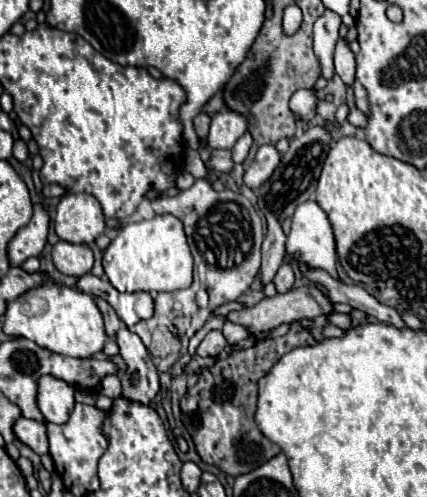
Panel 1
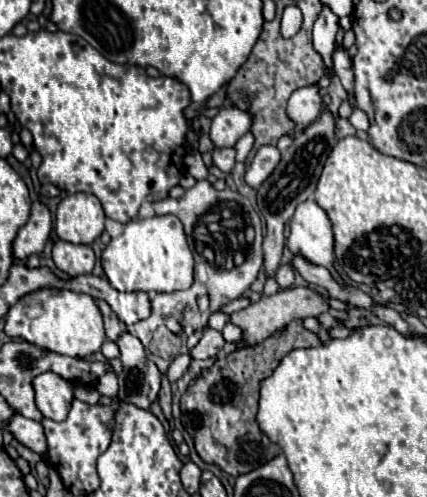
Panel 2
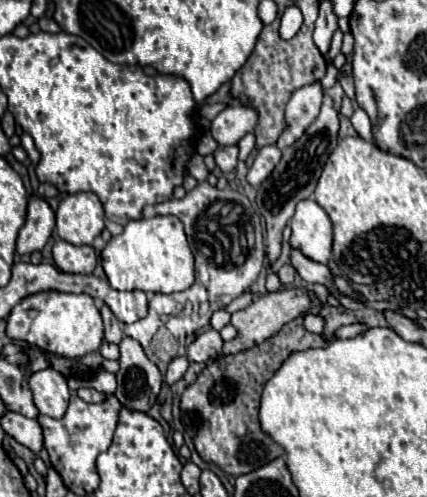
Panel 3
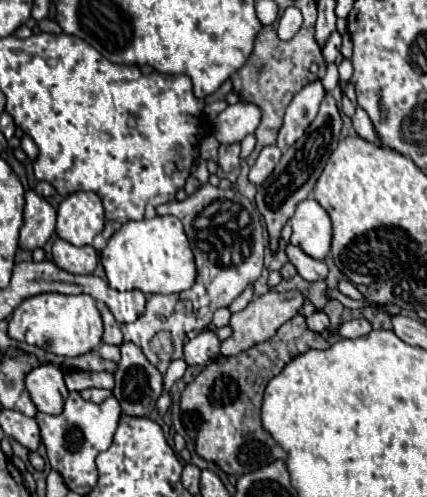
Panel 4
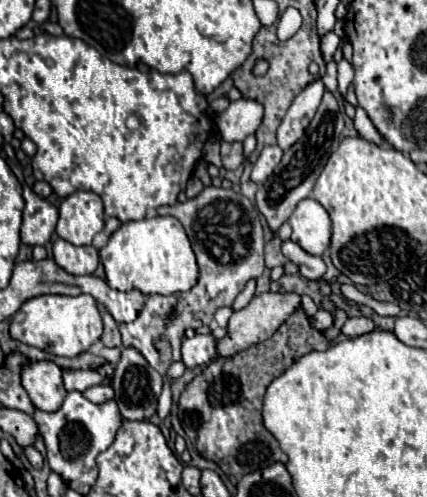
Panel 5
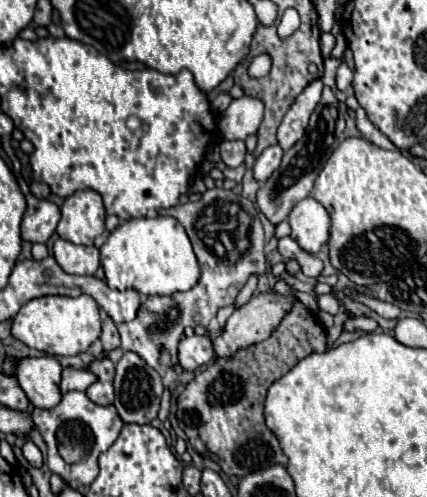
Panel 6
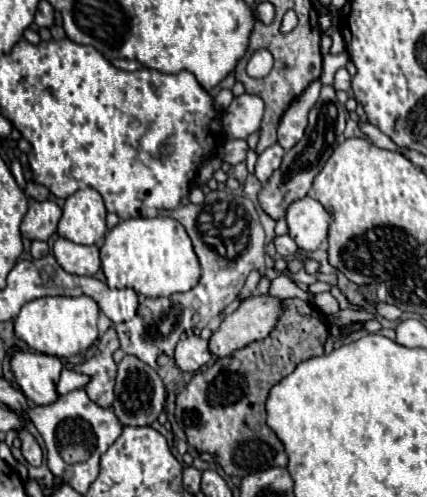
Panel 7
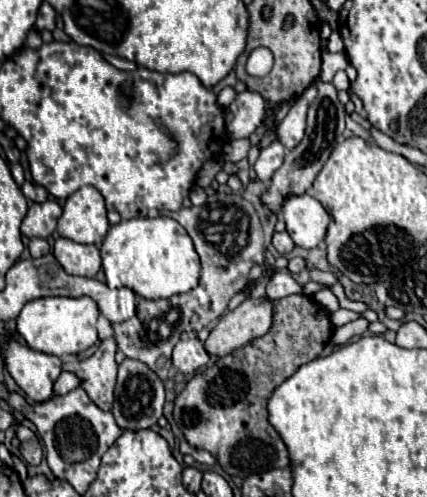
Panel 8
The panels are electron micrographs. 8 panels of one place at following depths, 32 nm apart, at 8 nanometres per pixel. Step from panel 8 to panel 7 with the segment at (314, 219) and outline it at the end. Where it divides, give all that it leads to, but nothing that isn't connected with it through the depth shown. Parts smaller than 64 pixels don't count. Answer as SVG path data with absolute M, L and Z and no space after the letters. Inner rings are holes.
M310 196L294 200L288 206L284 218L288 222L288 234L298 244L298 248L312 252L326 240L330 216L318 200Z

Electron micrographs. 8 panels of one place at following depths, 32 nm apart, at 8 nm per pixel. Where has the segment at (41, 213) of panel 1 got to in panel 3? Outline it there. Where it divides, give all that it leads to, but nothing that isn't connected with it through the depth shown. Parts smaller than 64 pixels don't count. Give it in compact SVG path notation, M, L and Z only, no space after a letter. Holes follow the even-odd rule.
M32 194L28 200L26 222L18 234L16 252L32 254L34 250L42 250L54 230L54 222L56 222L56 216L54 216L54 210L48 206L48 202Z

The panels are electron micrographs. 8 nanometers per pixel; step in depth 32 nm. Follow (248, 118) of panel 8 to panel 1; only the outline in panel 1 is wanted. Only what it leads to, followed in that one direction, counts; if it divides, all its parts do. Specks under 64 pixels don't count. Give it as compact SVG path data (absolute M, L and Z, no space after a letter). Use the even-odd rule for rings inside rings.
M222 108L218 114L212 116L212 124L208 132L208 146L232 148L246 130L248 130L248 118L244 114Z

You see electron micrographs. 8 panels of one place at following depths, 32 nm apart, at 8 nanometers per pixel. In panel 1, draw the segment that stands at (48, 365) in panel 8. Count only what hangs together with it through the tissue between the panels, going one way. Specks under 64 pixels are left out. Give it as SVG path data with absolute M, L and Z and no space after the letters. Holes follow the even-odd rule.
M38 378L38 408L48 422L62 424L68 420L74 404L74 388L60 378Z

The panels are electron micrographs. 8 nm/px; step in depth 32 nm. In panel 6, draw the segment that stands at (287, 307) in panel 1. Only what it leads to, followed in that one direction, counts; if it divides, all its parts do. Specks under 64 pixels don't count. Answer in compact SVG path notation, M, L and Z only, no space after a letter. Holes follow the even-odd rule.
M272 292L252 296L244 306L236 308L234 314L226 320L226 324L222 326L222 334L212 338L214 354L216 356L232 356L240 348L248 348L248 346L252 346L256 342L266 340L274 332L274 328L280 324L284 314L292 308L294 300L296 298L292 298L292 296L278 296L278 294L272 294Z

